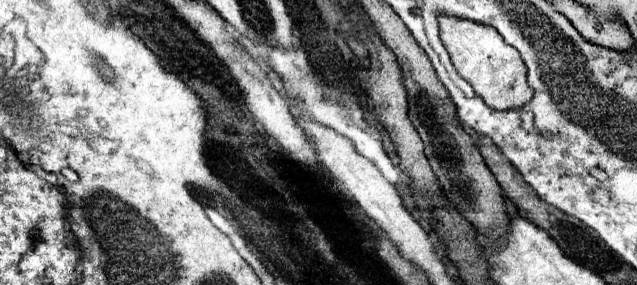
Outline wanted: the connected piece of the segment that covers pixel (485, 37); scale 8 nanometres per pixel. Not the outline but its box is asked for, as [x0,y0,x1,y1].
[440,16,534,110]

